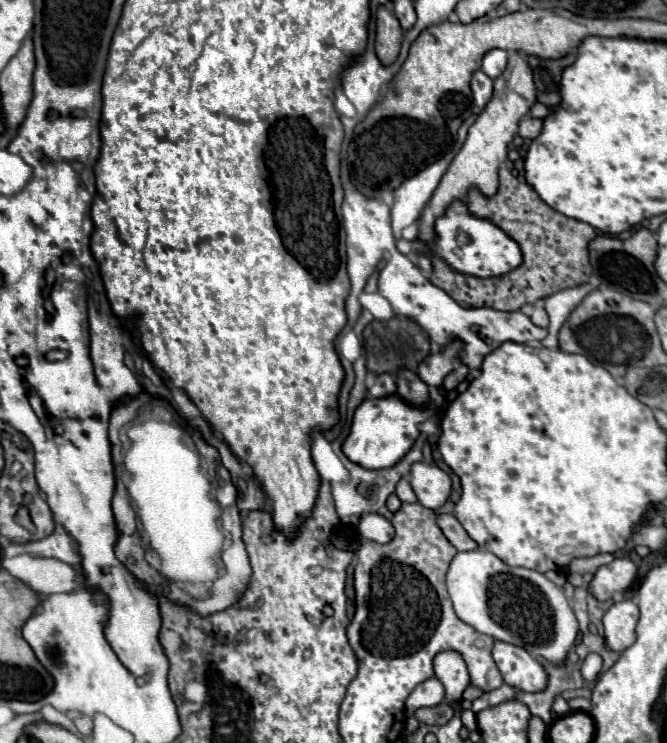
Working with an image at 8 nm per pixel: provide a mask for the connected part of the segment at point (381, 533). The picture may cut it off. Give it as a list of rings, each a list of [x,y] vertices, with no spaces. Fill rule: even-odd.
[[[364,514],[364,516],[360,516],[358,530],[360,530],[360,534],[364,538],[368,538],[372,542],[378,542],[378,544],[386,544],[394,536],[392,524],[380,514]]]

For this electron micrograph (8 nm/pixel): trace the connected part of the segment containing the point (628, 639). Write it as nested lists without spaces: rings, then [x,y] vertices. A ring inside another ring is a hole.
[[[632,600],[614,602],[604,614],[604,638],[608,648],[622,652],[636,640],[636,624],[640,612]]]

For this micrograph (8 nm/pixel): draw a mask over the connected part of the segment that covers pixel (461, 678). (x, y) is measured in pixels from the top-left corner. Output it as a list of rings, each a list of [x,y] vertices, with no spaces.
[[[440,652],[434,658],[434,676],[446,688],[446,700],[452,706],[458,706],[458,700],[466,686],[470,684],[464,658],[458,652]]]

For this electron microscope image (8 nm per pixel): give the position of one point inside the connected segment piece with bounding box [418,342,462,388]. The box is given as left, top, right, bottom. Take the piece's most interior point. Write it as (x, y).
(433, 370)

